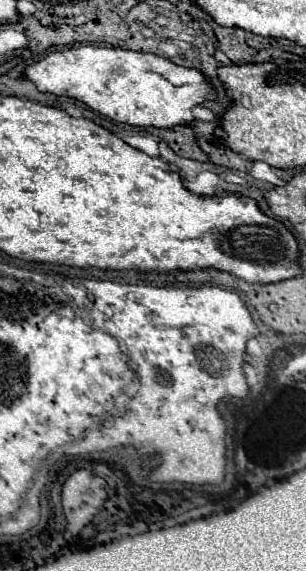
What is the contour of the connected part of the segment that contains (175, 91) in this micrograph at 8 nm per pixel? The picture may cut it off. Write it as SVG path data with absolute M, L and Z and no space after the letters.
M73 46L51 52L47 58L27 66L25 78L41 92L75 98L115 122L145 128L187 126L195 120L193 106L205 100L217 100L209 78L201 70L173 64L157 54L113 46Z

